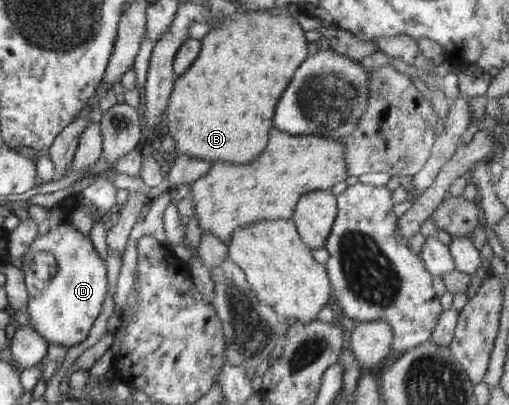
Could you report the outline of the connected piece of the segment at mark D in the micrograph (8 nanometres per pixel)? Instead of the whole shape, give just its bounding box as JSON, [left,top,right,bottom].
[22,218,107,348]

